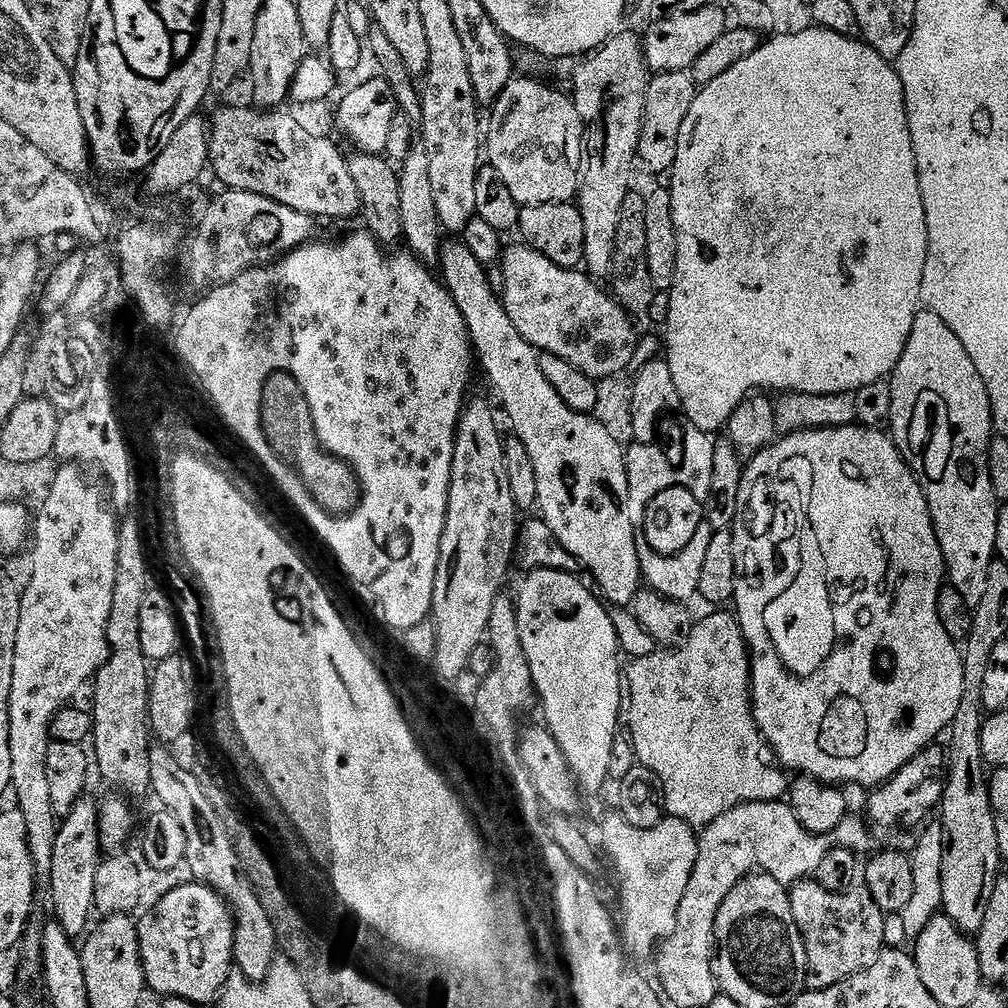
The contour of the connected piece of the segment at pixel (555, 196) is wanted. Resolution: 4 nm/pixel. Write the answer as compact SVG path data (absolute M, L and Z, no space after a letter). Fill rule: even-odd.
M513 78L502 94L491 105L492 117L486 120L486 160L498 174L502 174L510 194L521 206L539 204L567 204L577 199L584 167L586 145L584 123L576 109L576 101L567 91L559 92L536 80Z

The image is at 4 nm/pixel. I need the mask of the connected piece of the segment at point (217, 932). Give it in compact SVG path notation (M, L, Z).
M191 882L172 888L156 904L153 912L139 917L138 946L144 967L144 983L152 988L160 997L177 996L186 998L198 1006L204 1006L217 999L224 983L234 972L232 951L234 950L234 930L236 925L232 918L232 910L228 903L207 884Z

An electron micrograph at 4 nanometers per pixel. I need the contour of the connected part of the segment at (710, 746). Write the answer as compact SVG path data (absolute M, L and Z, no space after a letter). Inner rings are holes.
M712 610L709 616L704 616L692 625L692 633L685 644L671 650L657 650L646 658L638 658L629 663L626 668L626 720L628 716L627 735L636 751L636 759L643 767L654 770L664 787L664 807L669 817L686 822L692 828L703 830L714 818L722 818L726 810L734 810L739 804L750 802L766 802L767 800L784 800L789 795L790 776L779 763L774 762L772 749L764 743L760 728L752 713L752 662L750 649L744 643L744 635L740 633L740 623L735 615L728 610Z

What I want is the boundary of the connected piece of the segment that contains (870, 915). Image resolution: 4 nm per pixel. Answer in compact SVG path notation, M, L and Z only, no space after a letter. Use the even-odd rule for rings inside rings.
M815 878L798 880L790 888L790 906L794 910L794 922L802 934L802 942L806 946L807 987L813 992L834 986L838 982L866 970L866 966L874 966L880 953L885 951L882 930L886 914L874 902L874 898L867 890L831 892L823 888Z

